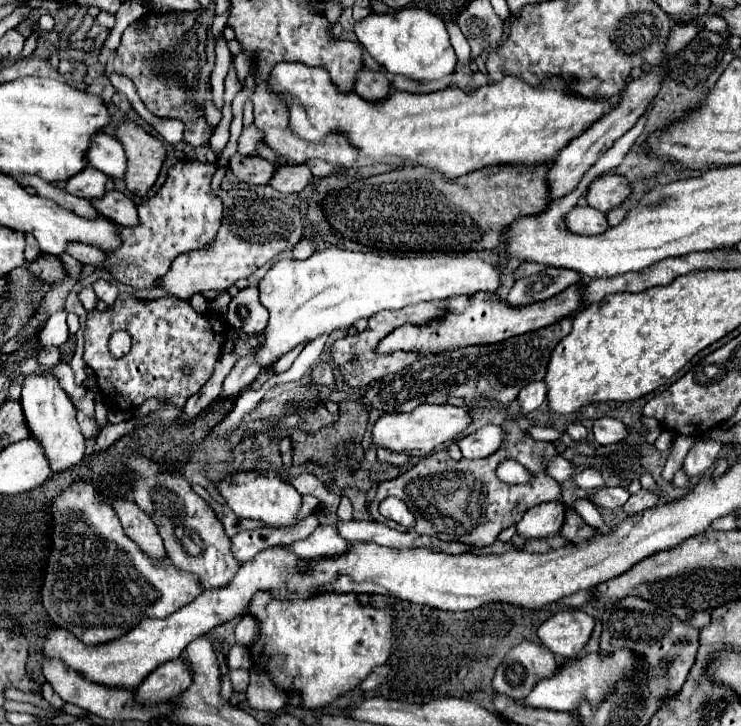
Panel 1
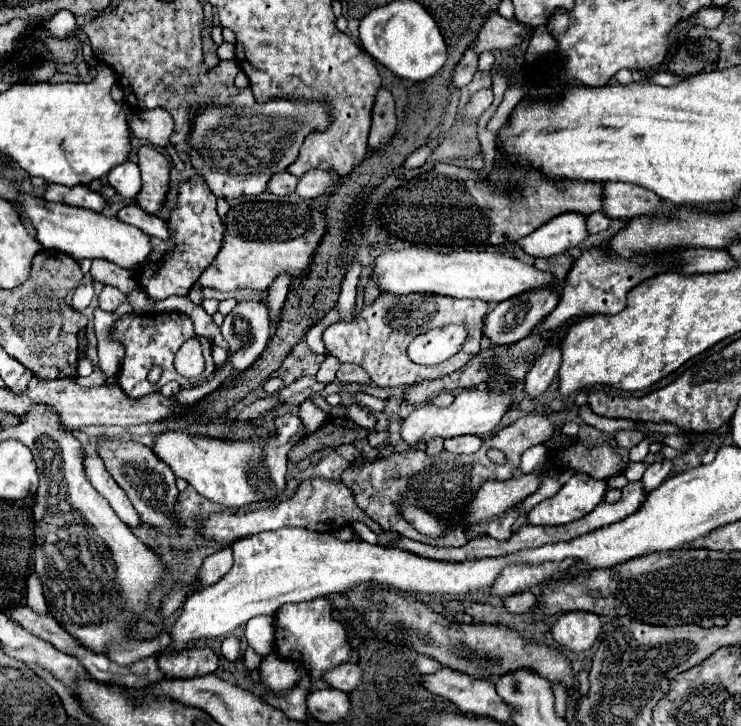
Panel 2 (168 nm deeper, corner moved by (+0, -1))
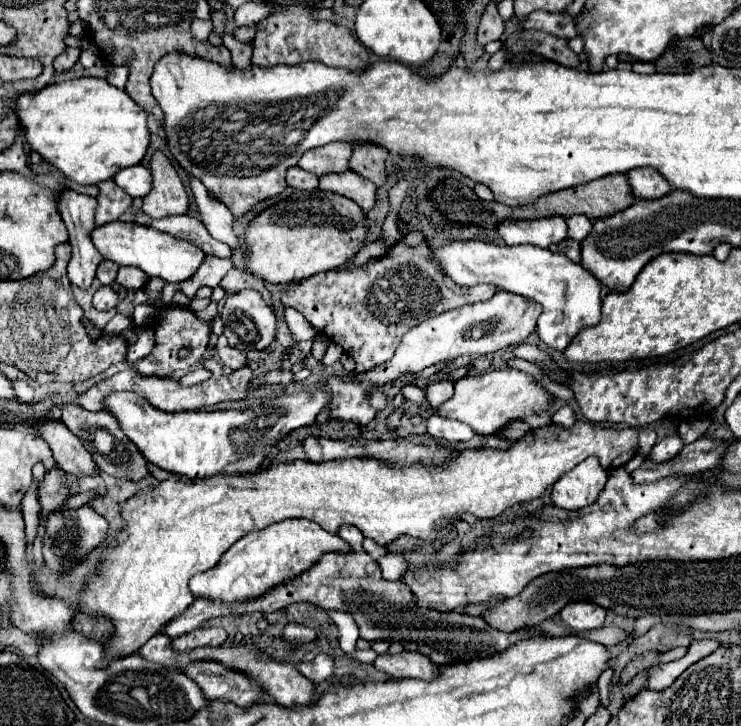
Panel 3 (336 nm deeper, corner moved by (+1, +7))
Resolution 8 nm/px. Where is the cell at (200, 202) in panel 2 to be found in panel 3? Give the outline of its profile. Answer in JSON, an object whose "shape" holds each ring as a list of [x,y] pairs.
{"shape":[[[151,278],[151,280],[149,280],[149,284],[147,284],[145,292],[147,292],[147,298],[151,300],[151,304],[155,304],[155,302],[157,302],[157,296],[161,294],[163,286],[165,286],[165,282],[163,282],[163,280],[159,280],[159,278]]]}

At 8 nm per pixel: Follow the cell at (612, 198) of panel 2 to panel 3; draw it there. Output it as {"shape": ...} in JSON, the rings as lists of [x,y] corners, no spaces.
{"shape":[[[633,168],[627,176],[637,198],[661,198],[673,190],[673,186],[655,168]]]}

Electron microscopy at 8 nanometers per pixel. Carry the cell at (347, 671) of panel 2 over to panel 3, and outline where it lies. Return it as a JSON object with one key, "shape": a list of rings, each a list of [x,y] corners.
{"shape":[[[317,654],[311,662],[297,662],[297,670],[311,682],[325,682],[333,676],[333,658],[327,654]]]}

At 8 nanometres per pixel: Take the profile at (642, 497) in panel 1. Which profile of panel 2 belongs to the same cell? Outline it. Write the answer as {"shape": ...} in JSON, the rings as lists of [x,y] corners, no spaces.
{"shape":[[[662,460],[662,462],[656,462],[656,464],[648,466],[648,470],[644,472],[644,478],[642,478],[644,492],[650,494],[654,488],[658,488],[666,480],[670,470],[672,470],[672,462],[670,460]]]}

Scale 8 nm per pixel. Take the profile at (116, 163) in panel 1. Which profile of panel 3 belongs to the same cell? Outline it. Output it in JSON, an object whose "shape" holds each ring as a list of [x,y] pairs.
{"shape":[[[141,164],[123,168],[113,180],[133,198],[143,198],[151,192],[151,172]]]}

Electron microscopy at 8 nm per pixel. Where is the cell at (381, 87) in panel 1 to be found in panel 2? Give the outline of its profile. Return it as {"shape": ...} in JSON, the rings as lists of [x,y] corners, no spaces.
{"shape":[[[380,88],[374,108],[372,108],[372,128],[370,128],[370,138],[368,138],[368,148],[374,150],[380,144],[388,142],[396,130],[396,106],[394,106],[394,96],[390,90]]]}

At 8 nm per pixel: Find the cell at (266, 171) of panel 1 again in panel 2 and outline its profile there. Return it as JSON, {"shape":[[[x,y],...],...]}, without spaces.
{"shape":[[[278,172],[270,178],[270,184],[268,184],[268,190],[276,196],[286,196],[286,194],[292,194],[294,188],[296,188],[296,182],[298,178],[288,174],[288,172]]]}

